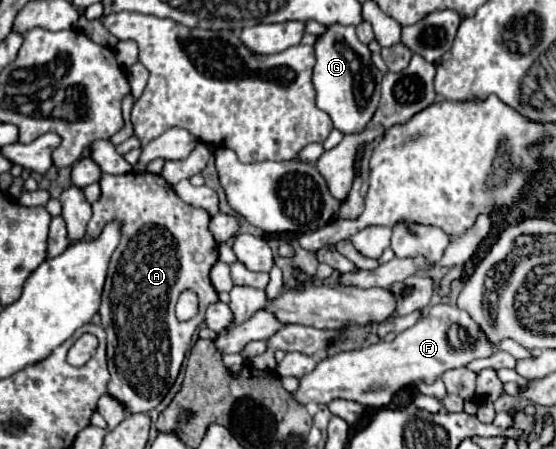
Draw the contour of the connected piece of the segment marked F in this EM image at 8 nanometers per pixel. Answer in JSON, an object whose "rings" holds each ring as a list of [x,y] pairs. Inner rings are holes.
{"rings":[[[437,304],[429,308],[415,326],[399,332],[391,342],[381,340],[373,346],[339,352],[321,360],[311,374],[299,380],[299,390],[293,396],[303,404],[329,404],[343,398],[379,410],[389,406],[399,390],[419,382],[433,384],[443,372],[467,366],[471,360],[485,358],[491,352],[491,344],[483,338],[483,334],[479,334],[479,326],[465,310],[449,304]]]}

